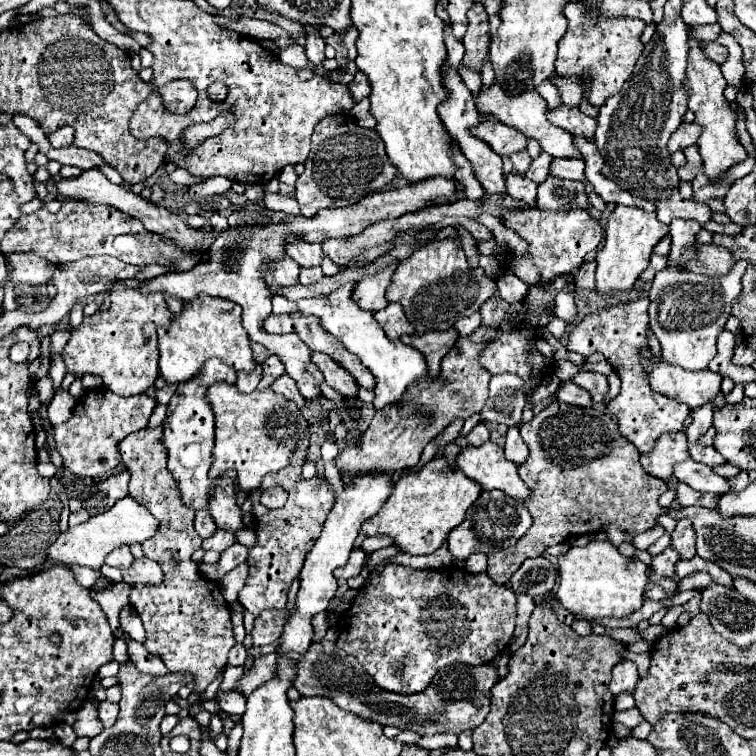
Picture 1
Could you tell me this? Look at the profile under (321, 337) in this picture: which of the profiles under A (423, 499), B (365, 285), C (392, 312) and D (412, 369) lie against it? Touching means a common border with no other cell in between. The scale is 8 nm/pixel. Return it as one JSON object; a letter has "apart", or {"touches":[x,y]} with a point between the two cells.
{"A":"apart","B":"apart","C":"apart","D":{"touches":[335,338]}}

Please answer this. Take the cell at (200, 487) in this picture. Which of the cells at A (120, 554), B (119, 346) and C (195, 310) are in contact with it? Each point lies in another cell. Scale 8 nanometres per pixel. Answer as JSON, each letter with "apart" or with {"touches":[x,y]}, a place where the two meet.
{"A":"apart","B":"apart","C":{"touches":[202,366]}}

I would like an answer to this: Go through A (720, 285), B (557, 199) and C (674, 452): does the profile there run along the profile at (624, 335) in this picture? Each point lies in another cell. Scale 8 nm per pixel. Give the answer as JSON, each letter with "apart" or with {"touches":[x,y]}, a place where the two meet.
{"A":{"touches":[647,309]},"B":"apart","C":{"touches":[658,438]}}

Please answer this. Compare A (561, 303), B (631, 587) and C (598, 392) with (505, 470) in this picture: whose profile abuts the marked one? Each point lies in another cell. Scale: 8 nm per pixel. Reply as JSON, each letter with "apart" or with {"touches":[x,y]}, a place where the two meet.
{"A":"apart","B":"apart","C":"apart"}

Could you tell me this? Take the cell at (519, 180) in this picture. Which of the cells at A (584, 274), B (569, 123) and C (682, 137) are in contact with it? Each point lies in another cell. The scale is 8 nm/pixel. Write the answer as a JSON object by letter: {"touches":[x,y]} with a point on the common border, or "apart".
{"A":"apart","B":"apart","C":"apart"}

